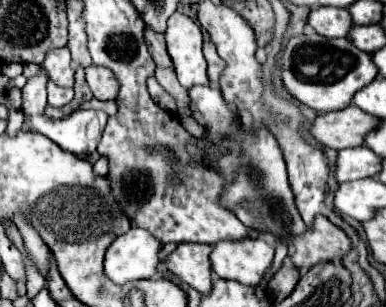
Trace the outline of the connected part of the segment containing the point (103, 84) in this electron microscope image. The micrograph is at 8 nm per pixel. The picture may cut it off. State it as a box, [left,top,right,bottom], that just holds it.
[86,64,118,100]

